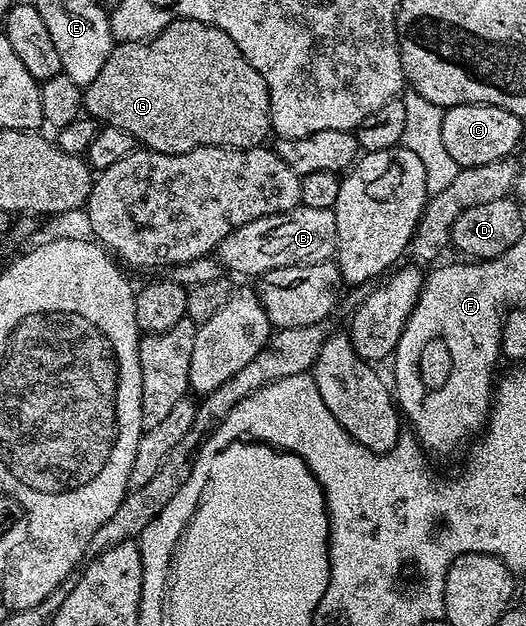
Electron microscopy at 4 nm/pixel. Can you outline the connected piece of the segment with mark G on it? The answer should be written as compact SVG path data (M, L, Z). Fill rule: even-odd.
M172 19L149 41L116 44L97 79L83 89L83 108L100 122L129 131L140 146L155 153L188 153L200 145L254 149L272 132L271 100L262 73L256 71L250 57L237 51L237 43L225 31L188 19Z

